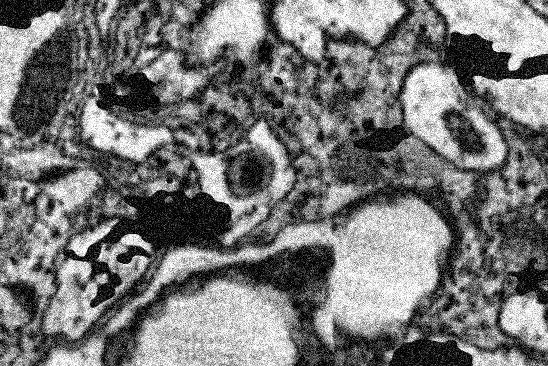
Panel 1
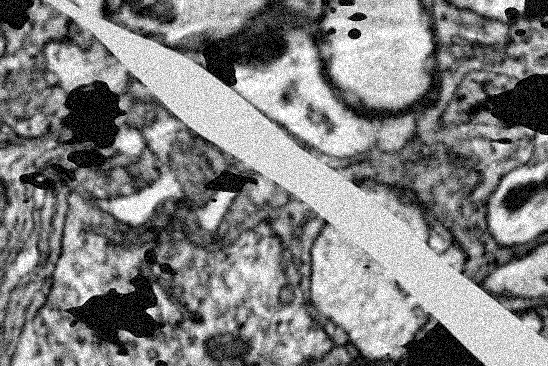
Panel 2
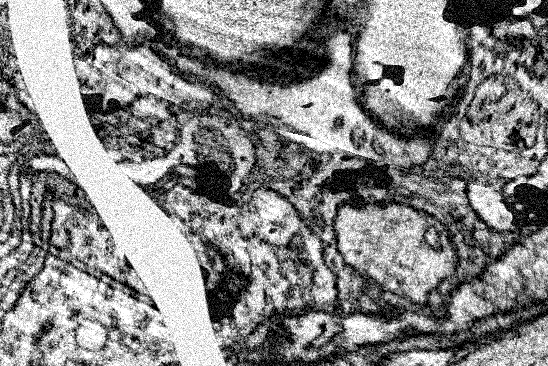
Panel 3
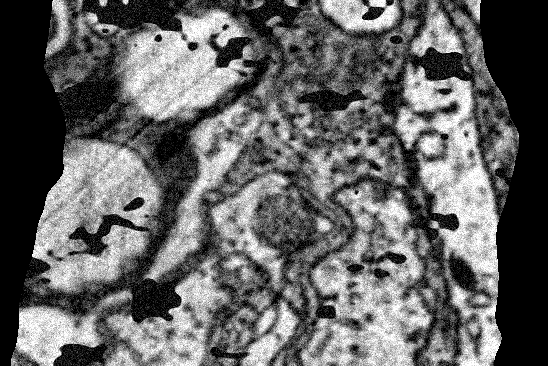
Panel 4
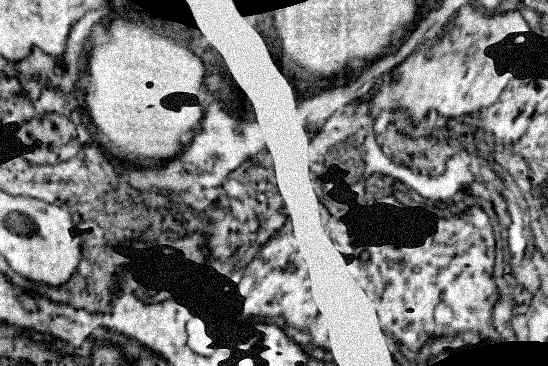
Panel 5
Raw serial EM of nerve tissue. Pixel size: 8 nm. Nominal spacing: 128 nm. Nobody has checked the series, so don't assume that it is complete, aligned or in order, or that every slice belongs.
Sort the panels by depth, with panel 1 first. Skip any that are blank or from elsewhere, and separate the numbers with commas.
1, 4, 5, 3, 2

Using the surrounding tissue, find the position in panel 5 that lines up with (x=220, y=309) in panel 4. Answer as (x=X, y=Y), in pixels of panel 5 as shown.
(x=414, y=128)

